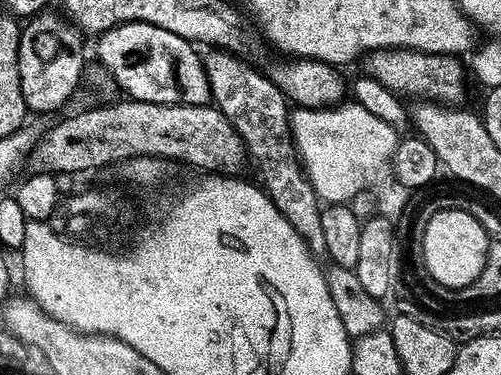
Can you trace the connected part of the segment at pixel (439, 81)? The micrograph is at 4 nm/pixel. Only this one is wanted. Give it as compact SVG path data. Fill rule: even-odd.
M383 48L377 52L369 52L366 56L368 60L367 75L373 77L382 84L384 88L388 88L391 92L399 94L401 97L423 98L425 100L434 100L437 104L447 104L456 106L461 103L460 100L464 96L464 72L466 76L466 68L459 63L461 62L455 56L445 56L444 54L430 54L429 52L419 52L418 50L410 50L409 48Z

